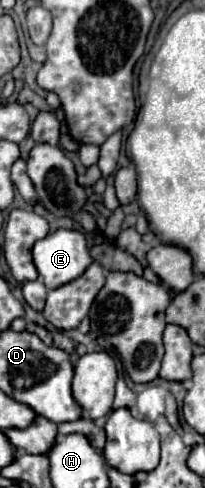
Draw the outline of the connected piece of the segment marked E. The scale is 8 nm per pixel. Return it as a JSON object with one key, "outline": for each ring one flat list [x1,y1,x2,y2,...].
{"outline":[[59,229,49,233,43,241,37,241,33,261,47,289,57,289,81,277,87,265,93,263,83,233,73,229]]}

